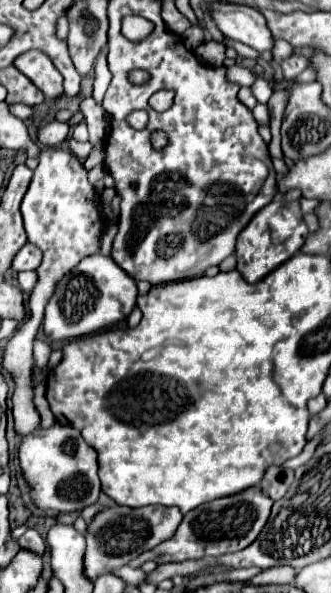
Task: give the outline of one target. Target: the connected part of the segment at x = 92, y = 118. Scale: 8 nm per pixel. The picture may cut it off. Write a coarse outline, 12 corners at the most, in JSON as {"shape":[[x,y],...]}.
{"shape":[[93,97],[81,101],[91,143],[103,145],[109,131],[107,111]]}

